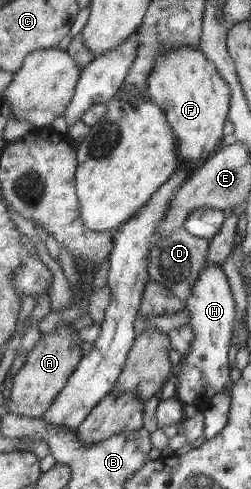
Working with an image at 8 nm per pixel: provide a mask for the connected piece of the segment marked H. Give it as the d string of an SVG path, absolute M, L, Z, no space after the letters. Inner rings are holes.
M216 264L203 267L185 304L191 317L189 325L193 329L194 339L190 351L183 355L175 369L175 398L183 405L195 404L199 412L204 412L213 396L223 390L231 379L227 352L235 324L235 300L223 268Z

